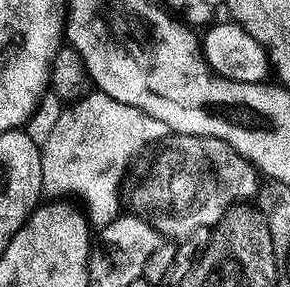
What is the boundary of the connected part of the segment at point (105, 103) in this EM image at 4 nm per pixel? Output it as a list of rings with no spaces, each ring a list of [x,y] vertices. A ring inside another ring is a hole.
[[[86,92],[80,101],[62,108],[47,143],[41,145],[43,190],[49,195],[82,193],[93,204],[92,224],[97,227],[110,225],[122,212],[121,180],[129,164],[148,145],[156,146],[166,133],[159,119],[135,107],[127,107],[127,103],[119,103],[119,99],[111,99],[103,92]]]

